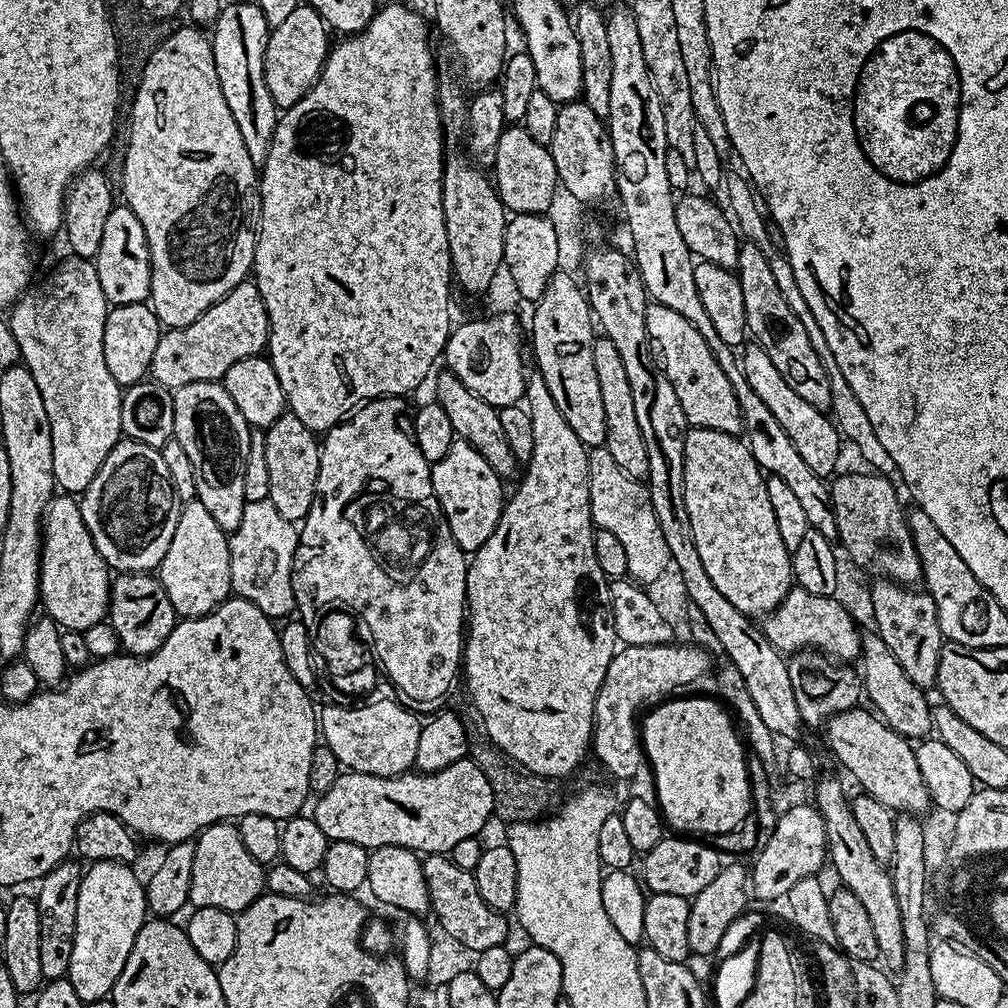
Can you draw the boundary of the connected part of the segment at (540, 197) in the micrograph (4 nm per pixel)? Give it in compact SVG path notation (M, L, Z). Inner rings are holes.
M523 126L505 127L498 140L495 166L492 169L494 187L505 209L512 214L547 213L559 180L551 151L530 136Z

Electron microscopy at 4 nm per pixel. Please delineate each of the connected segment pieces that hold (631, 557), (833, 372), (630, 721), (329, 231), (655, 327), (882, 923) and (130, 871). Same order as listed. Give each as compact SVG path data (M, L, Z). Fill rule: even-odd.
M604 445L589 449L588 485L593 523L608 530L610 534L617 535L625 547L628 576L647 586L661 575L670 561L666 538L663 537L662 530L658 529L658 520L647 487L625 474Z
M729 171L722 184L722 191L724 190L728 195L729 205L727 204L727 207L730 209L731 219L738 225L743 239L756 244L758 250L762 250L762 254L766 254L766 258L770 262L770 271L774 273L774 278L778 282L778 290L782 290L782 298L786 298L786 302L790 302L790 310L794 310L794 314L798 314L798 322L802 322L802 326L806 326L806 334L810 334L810 342L814 346L822 366L826 366L826 374L830 378L830 390L832 391L830 412L834 417L836 427L840 429L843 439L847 443L849 440L856 447L857 454L869 464L865 464L869 469L875 470L881 476L891 477L896 472L894 458L890 458L886 446L882 446L882 442L878 442L878 434L874 434L874 426L870 426L870 418L866 418L866 410L862 410L862 402L858 398L854 398L854 390L850 390L850 382L846 382L846 378L842 378L842 370L838 370L838 362L834 362L834 354L830 354L830 346L826 346L828 336L822 334L822 326L818 326L818 322L814 322L814 314L810 312L810 306L806 306L806 298L802 294L802 290L798 290L798 278L794 278L794 266L790 266L787 255L778 247L777 241L768 236L766 216L758 203L757 193L751 183L739 171L737 172L730 173Z
M671 642L664 645L621 647L610 662L602 690L596 699L596 722L591 751L596 752L604 768L622 782L628 782L642 764L642 748L638 743L636 711L647 700L668 698L687 684L696 684L714 668L713 657L693 643ZM655 696L660 696L656 697Z
M388 4L381 7L370 18L370 22L358 34L348 34L343 37L341 44L333 43L328 49L328 56L324 60L322 70L318 78L306 95L294 106L283 109L276 121L276 129L270 142L270 150L266 154L266 162L258 172L258 201L260 200L260 224L258 220L258 235L256 238L256 253L252 259L252 272L254 282L262 294L262 302L266 302L266 314L268 315L268 346L266 355L272 361L274 370L278 374L278 382L282 382L284 399L287 407L293 412L304 425L317 434L327 433L329 428L341 423L349 414L356 411L369 400L378 400L382 396L407 397L407 392L412 392L428 376L435 360L439 361L444 354L444 347L448 345L448 333L454 327L452 312L448 309L448 303L454 293L454 277L452 274L452 259L450 258L450 242L446 238L446 222L442 210L442 190L444 189L444 128L438 103L438 87L436 88L436 60L432 57L432 40L428 37L428 24L416 12L400 12L396 4Z
M649 303L646 309L646 334L650 347L658 361L664 376L674 386L678 402L693 428L709 428L733 434L742 429L742 418L738 410L738 398L730 386L730 378L722 374L722 366L714 358L706 338L682 318L682 314L670 310L670 306Z
M821 775L815 781L816 799L814 805L820 812L822 822L825 823L825 838L827 840L827 855L830 857L830 866L836 871L839 883L843 887L852 891L862 906L866 909L866 914L870 914L870 927L874 929L874 939L878 941L882 960L885 960L887 967L892 970L899 970L904 962L904 938L902 936L902 913L898 910L898 898L894 894L891 871L878 858L874 858L874 853L870 851L870 846L863 836L862 830L858 827L858 822L854 822L854 814L850 803L849 793L844 793L844 784L840 780L835 780L832 776Z
M98 860L89 863L87 867L83 869L80 878L78 922L74 926L74 954L70 954L66 977L74 986L74 994L78 994L85 1005L111 997L114 982L118 982L118 974L122 974L122 966L126 966L126 958L130 958L130 950L134 950L134 938L138 938L138 930L142 930L149 915L146 884L143 879L136 877L132 864L123 864L117 860Z

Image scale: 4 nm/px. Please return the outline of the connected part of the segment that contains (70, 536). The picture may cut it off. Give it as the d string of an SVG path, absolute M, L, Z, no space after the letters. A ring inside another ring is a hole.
M53 495L52 503L44 513L42 532L39 603L61 629L84 633L107 617L110 569L98 554L90 530L86 530L75 495Z

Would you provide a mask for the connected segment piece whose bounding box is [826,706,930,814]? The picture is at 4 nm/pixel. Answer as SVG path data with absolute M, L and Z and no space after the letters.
M857 706L849 712L839 712L828 721L826 731L829 750L864 787L861 789L867 795L878 798L878 802L900 814L921 814L930 808L926 782L922 782L922 773L918 770L915 747L885 724L875 711Z

